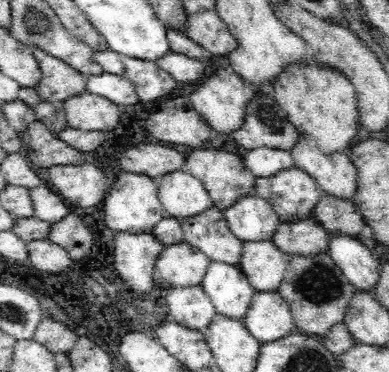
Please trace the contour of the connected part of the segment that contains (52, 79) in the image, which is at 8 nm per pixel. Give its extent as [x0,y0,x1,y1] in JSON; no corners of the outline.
[34,48,86,103]

